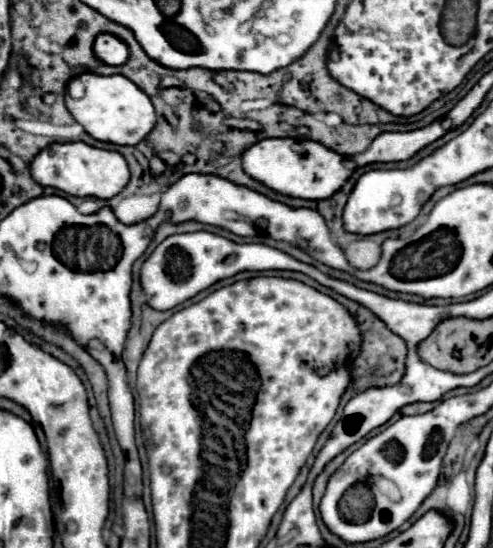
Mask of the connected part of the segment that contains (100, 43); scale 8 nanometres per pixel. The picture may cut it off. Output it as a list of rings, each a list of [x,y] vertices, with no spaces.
[[[99,34],[95,38],[95,46],[93,46],[93,52],[95,56],[105,62],[105,64],[111,64],[111,66],[121,66],[127,62],[129,58],[129,48],[127,44],[113,36],[113,34]]]

